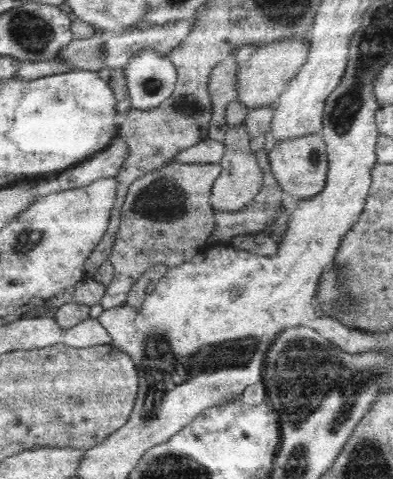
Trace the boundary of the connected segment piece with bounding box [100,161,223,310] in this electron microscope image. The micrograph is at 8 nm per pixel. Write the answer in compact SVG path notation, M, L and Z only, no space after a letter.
M170 162L158 170L146 173L137 178L130 186L122 209L121 224L116 243L112 249L109 260L114 266L114 278L107 286L100 306L104 309L122 306L127 301L132 285L139 277L154 265L165 264L170 268L181 266L198 254L198 249L207 244L215 230L215 210L210 205L211 188L213 182L221 173L221 164L182 164Z

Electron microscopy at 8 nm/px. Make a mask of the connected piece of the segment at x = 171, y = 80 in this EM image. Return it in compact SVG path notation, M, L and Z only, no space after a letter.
M142 49L129 58L122 68L131 98L131 108L149 111L172 96L177 70L169 55Z

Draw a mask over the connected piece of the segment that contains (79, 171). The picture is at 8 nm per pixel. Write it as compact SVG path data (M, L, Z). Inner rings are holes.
M123 138L114 140L110 146L97 152L92 158L62 172L58 178L61 190L77 189L88 186L95 180L114 178L124 164L128 153L129 150Z

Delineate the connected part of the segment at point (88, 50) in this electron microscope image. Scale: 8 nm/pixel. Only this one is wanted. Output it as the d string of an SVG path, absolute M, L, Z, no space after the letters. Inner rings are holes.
M96 37L72 39L58 51L52 60L42 62L26 61L21 63L20 70L13 76L16 80L32 80L68 70L102 70L104 64L104 42Z

